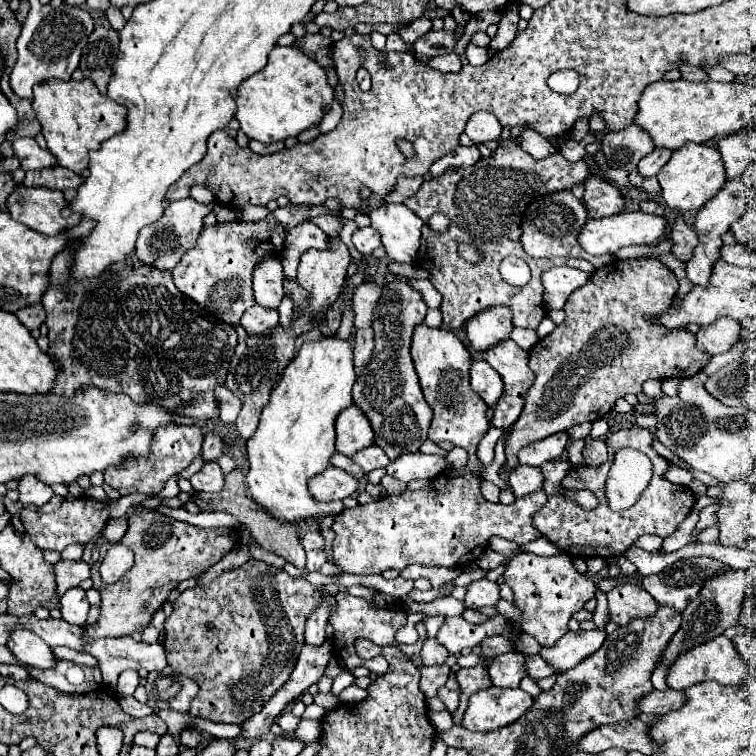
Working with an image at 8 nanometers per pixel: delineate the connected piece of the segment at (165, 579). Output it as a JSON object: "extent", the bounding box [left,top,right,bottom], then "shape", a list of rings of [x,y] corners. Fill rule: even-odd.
{"extent":[85,513,239,641],"shape":[[[133,513],[129,515],[129,529],[119,541],[135,553],[135,565],[113,585],[101,581],[99,565],[101,559],[91,567],[93,587],[101,591],[101,615],[93,625],[85,625],[85,641],[107,639],[107,637],[127,637],[135,631],[143,631],[157,609],[167,601],[167,595],[189,577],[197,577],[209,571],[225,553],[229,553],[237,543],[239,535],[233,529],[199,529],[189,523],[175,521],[161,513]],[[117,589],[117,591],[103,591]]]}

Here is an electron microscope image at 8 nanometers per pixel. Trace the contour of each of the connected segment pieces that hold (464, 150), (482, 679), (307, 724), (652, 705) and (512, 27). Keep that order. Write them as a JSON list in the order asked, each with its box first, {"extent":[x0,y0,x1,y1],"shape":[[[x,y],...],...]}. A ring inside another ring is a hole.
[{"extent":[431,147,479,177],"shape":[[[459,147],[455,149],[455,153],[449,153],[445,157],[441,157],[439,161],[435,161],[435,165],[431,165],[431,175],[439,177],[441,173],[449,171],[449,169],[457,169],[457,167],[471,167],[479,161],[479,151],[477,147]]]},{"extent":[453,665,491,725],"shape":[[[481,665],[477,667],[471,667],[471,669],[459,669],[457,671],[457,683],[461,687],[461,693],[459,693],[459,709],[457,713],[453,715],[453,723],[455,725],[461,725],[461,719],[463,719],[463,713],[467,709],[467,699],[475,693],[475,691],[481,691],[481,689],[487,689],[491,685],[491,679],[489,679],[489,673],[487,669]]]},{"extent":[293,719,321,743],"shape":[[[301,719],[299,727],[297,727],[295,733],[293,733],[293,739],[311,743],[311,741],[319,739],[319,735],[321,735],[321,721],[307,721],[307,719]]]},{"extent":[639,689,687,715],"shape":[[[667,689],[667,691],[651,691],[649,695],[643,697],[643,701],[639,701],[639,711],[641,713],[657,713],[657,715],[665,715],[669,711],[675,711],[679,707],[683,707],[687,701],[683,691],[675,691],[675,689]]]},{"extent":[489,5,519,51],"shape":[[[517,5],[507,7],[507,11],[503,13],[503,17],[499,21],[499,31],[489,43],[491,51],[501,51],[507,45],[511,45],[511,41],[515,39],[515,33],[517,33],[517,21],[519,21],[519,7]]]}]

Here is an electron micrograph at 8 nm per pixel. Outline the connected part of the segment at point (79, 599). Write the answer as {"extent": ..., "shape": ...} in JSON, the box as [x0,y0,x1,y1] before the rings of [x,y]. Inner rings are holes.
{"extent":[59,587,89,627],"shape":[[[81,587],[69,589],[59,601],[59,609],[67,623],[83,627],[87,619],[87,611],[89,611],[89,601],[85,597],[85,591]]]}

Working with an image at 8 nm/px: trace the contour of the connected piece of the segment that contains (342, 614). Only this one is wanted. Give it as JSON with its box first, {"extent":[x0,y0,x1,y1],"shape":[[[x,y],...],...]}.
{"extent":[329,593,407,675],"shape":[[[337,593],[335,595],[337,599],[337,611],[335,615],[329,619],[329,623],[333,625],[333,639],[335,639],[335,653],[337,657],[345,663],[347,671],[353,671],[355,667],[367,667],[369,671],[377,673],[377,675],[383,675],[387,671],[387,661],[377,655],[373,659],[361,659],[357,653],[355,653],[355,647],[353,643],[357,641],[357,637],[369,637],[371,643],[379,645],[379,647],[385,647],[385,645],[399,645],[395,641],[395,633],[407,623],[407,613],[403,607],[389,607],[389,609],[377,609],[371,601],[365,601],[361,597],[353,597],[349,593]]]}

